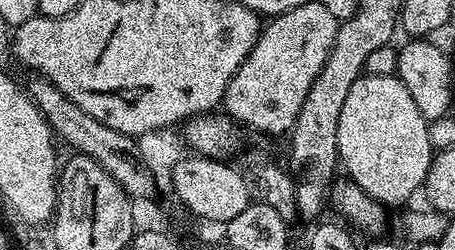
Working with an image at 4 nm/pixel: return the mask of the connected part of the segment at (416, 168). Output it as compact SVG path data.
M362 74L347 93L337 131L339 164L348 179L380 204L392 206L422 191L435 149L429 140L429 124L419 114L415 98L396 76Z

